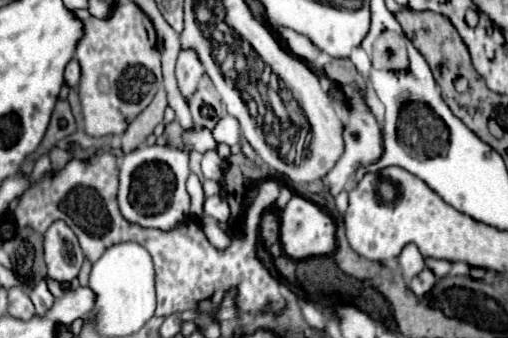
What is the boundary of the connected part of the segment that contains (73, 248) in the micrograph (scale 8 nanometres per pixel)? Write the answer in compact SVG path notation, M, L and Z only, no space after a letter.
M55 221L45 233L45 263L47 263L47 277L61 283L71 283L81 265L83 265L83 251L77 243L75 233L63 223Z

